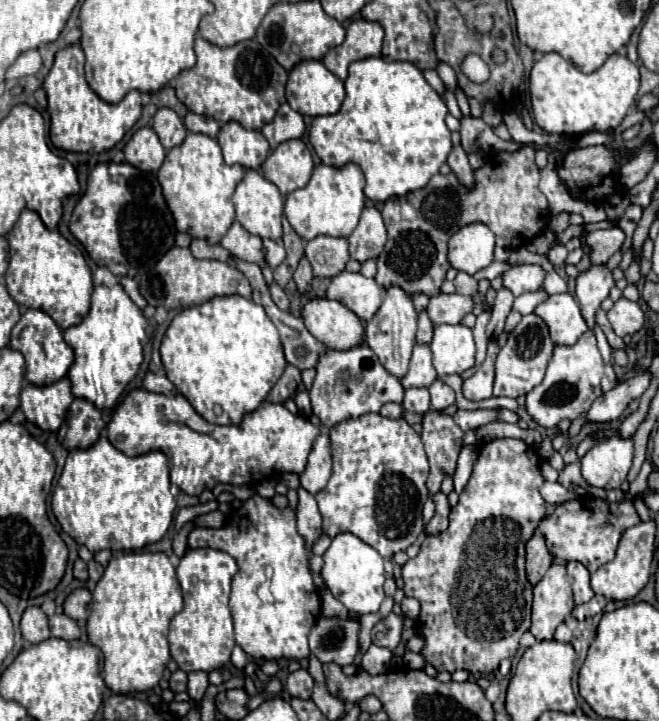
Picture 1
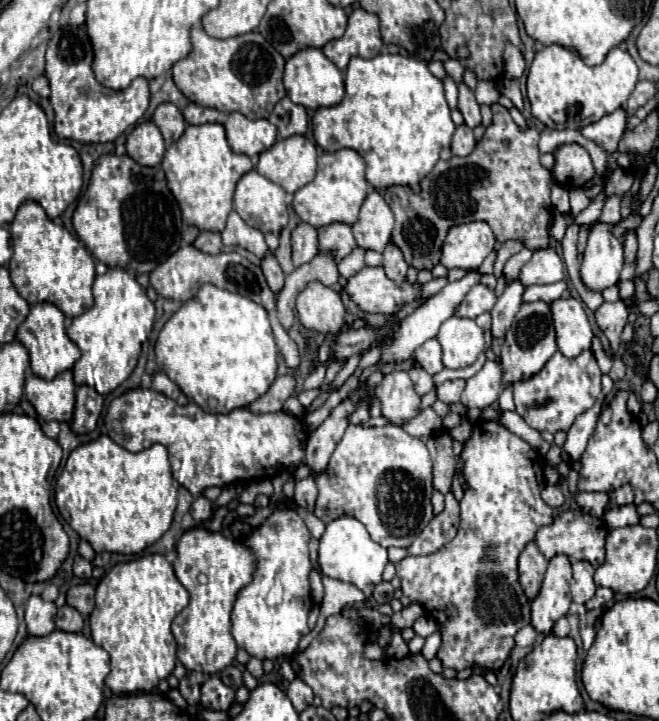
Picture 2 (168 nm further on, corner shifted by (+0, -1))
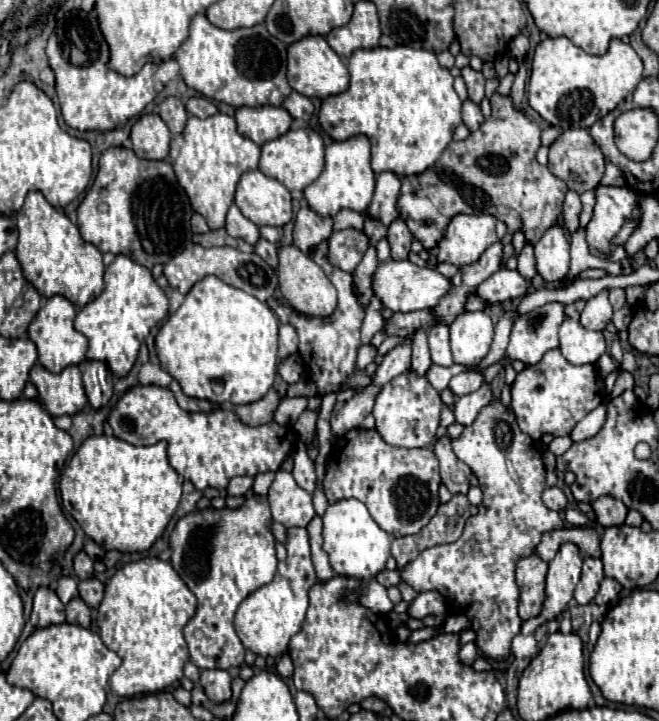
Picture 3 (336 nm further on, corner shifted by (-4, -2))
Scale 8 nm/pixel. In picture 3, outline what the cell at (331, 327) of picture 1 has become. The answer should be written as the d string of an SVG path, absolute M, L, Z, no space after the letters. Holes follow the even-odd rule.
M294 245L280 247L278 257L280 257L278 279L280 279L280 291L282 291L284 299L298 313L304 313L304 315L312 315L312 317L328 317L328 315L332 315L332 311L336 311L338 295L336 295L336 287L332 287L332 283L328 281L328 277L322 271L322 267L316 265L310 255L304 255Z

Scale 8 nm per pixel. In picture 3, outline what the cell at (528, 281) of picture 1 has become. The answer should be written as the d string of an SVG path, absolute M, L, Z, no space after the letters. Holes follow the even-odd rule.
M554 225L544 233L544 237L534 245L536 255L536 271L544 281L556 283L562 281L568 273L570 263L570 237L560 225Z

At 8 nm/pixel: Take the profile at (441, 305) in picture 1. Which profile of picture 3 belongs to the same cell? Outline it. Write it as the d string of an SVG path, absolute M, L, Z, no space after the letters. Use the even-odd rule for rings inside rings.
M500 269L496 275L488 277L478 287L476 295L480 299L484 299L488 305L496 305L496 303L504 303L504 301L510 301L514 297L524 295L528 285L530 285L530 281L526 281L524 277L520 277L518 271Z

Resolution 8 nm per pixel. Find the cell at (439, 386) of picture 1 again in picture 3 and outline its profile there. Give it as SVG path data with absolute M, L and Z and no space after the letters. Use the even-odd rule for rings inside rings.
M460 373L460 375L452 377L448 389L454 393L454 397L462 397L462 395L476 391L482 385L482 381L484 381L484 377L480 373Z

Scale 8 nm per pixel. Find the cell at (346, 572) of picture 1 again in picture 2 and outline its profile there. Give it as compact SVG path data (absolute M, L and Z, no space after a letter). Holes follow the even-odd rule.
M340 516L326 524L324 534L320 536L320 548L318 548L318 564L322 568L324 576L352 582L360 590L364 590L368 596L374 592L374 586L382 582L382 570L388 564L386 548L382 548L378 542L374 542L366 530L366 526L356 520L354 516Z

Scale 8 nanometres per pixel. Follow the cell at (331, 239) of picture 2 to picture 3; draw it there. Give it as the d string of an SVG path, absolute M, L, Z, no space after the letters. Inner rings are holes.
M350 209L340 211L332 219L334 219L334 231L342 231L342 229L348 229L348 227L360 231L362 225L364 225L364 217L360 213L356 213L356 211L350 211Z

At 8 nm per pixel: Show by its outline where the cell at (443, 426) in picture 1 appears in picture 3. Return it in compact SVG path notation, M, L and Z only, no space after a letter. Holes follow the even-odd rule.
M438 439L434 445L434 455L440 461L440 477L442 483L448 487L450 493L466 493L468 491L468 477L470 469L454 455L450 439Z

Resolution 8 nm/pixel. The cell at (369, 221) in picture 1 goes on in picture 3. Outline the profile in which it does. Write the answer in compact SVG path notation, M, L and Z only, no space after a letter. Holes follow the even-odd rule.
M380 173L376 177L376 191L372 197L372 203L366 209L368 219L376 219L384 223L386 227L398 217L396 209L396 199L400 191L400 179L394 173Z

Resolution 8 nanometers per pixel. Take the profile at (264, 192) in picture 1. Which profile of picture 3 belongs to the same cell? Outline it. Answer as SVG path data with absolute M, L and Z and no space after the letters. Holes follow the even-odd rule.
M254 169L240 177L234 203L258 227L282 227L292 219L290 191L276 179Z

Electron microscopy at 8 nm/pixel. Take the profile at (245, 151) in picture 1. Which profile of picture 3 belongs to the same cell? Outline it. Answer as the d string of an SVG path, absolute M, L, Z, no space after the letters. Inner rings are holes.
M240 107L236 109L234 117L240 135L252 139L256 145L264 145L266 141L278 139L292 125L292 117L282 107Z

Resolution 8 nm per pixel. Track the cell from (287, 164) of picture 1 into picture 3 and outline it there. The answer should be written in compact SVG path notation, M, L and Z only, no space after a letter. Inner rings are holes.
M308 127L290 129L282 137L264 143L262 145L260 165L258 165L258 169L264 175L280 181L290 191L294 191L294 189L302 191L304 187L308 187L322 173L322 167L324 167L324 143L322 143L322 137L316 131L308 129Z

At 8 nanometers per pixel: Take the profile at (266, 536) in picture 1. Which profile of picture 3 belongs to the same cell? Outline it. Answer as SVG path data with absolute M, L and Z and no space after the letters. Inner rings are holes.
M304 527L288 529L286 539L288 557L278 563L274 579L254 593L250 593L238 607L234 627L246 649L260 657L280 657L288 651L290 637L300 633L306 611L308 611L308 591L316 583L316 573L310 561L310 537Z

